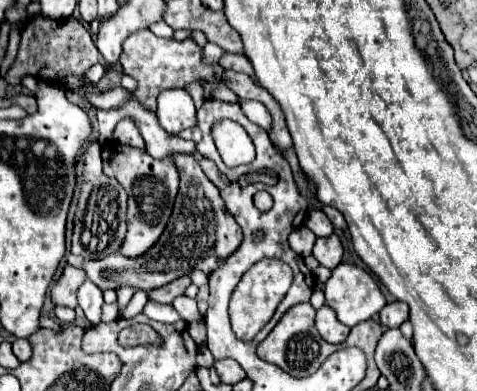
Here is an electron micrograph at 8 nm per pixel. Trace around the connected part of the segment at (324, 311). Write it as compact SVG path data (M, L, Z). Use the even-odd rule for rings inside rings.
M322 306L316 312L316 328L328 344L342 344L350 332L350 328L344 326L328 306Z

